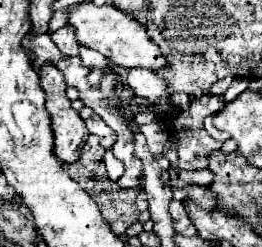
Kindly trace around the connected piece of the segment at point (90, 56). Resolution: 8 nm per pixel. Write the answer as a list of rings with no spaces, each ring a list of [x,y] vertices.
[[[81,46],[79,54],[82,64],[90,69],[88,74],[88,82],[92,82],[96,86],[96,82],[100,82],[100,78],[104,78],[104,74],[108,74],[108,70],[112,70],[114,74],[118,74],[112,66],[108,66],[108,58],[104,58],[98,52],[92,52],[92,49]]]

